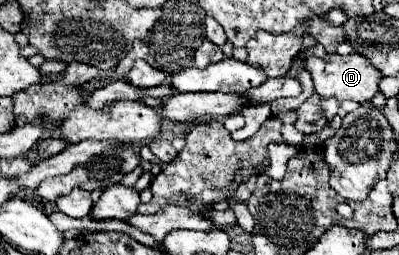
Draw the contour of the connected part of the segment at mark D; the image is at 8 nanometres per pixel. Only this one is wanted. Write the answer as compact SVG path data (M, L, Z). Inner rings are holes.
M352 53L352 55L330 55L326 59L320 59L320 57L306 57L304 61L304 67L306 71L312 75L312 81L314 81L314 89L316 93L322 97L322 99L338 99L340 103L350 99L350 101L358 101L358 103L364 103L364 101L370 101L376 91L378 91L378 81L380 81L380 73L370 65L370 61L358 53Z

